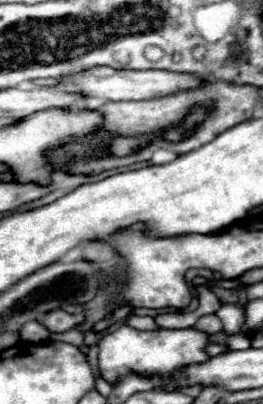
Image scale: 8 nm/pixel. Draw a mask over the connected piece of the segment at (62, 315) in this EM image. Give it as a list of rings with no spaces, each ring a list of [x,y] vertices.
[[[59,309],[59,311],[47,313],[45,319],[43,319],[43,325],[45,325],[49,331],[59,331],[59,333],[61,333],[61,331],[73,329],[73,327],[77,325],[77,317],[65,313],[63,309]]]

